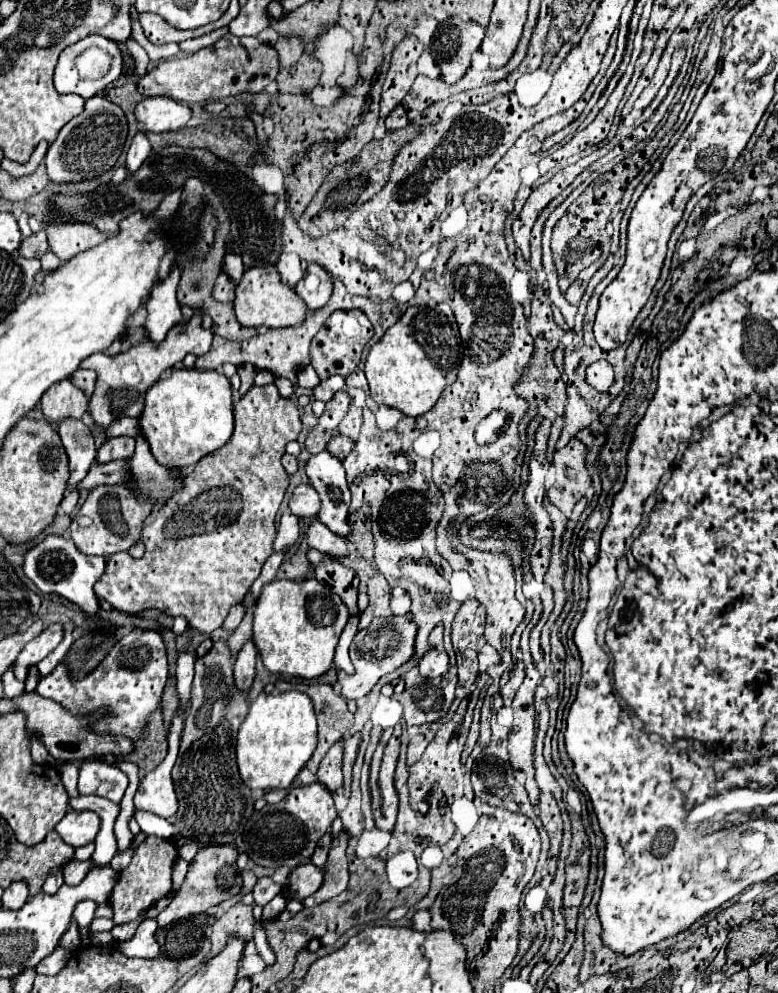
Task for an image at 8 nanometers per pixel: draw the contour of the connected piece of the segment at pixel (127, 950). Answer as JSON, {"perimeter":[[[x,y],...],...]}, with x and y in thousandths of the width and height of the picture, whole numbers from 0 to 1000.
{"perimeter":[[[186,925],[179,934],[171,946],[161,950],[148,950],[148,954],[161,960],[163,964],[186,964],[197,966],[204,962],[204,952],[199,948],[199,938],[202,938],[202,927],[199,925]]]}

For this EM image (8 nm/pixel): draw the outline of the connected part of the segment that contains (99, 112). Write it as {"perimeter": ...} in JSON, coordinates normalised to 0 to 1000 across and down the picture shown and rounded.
{"perimeter":[[[130,96],[112,100],[107,114],[94,118],[76,132],[73,140],[63,146],[63,152],[58,156],[63,180],[71,184],[89,184],[89,182],[120,180],[140,172],[158,152],[161,138],[163,138],[163,120],[158,110]]]}

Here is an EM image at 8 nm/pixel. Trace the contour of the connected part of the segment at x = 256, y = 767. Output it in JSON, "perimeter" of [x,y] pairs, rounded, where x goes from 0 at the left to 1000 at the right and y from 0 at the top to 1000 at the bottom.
{"perimeter":[[[369,696],[359,700],[343,700],[335,698],[320,712],[320,718],[315,726],[310,728],[307,740],[305,740],[305,772],[310,787],[320,795],[369,795],[382,778],[392,772],[392,768],[400,764],[402,756],[407,752],[407,724],[402,718],[400,704],[392,698],[384,696]]]}

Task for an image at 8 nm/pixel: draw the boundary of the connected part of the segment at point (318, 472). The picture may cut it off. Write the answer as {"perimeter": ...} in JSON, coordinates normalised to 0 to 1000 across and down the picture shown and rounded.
{"perimeter":[[[413,454],[407,458],[400,458],[400,462],[392,468],[392,476],[413,503],[407,525],[420,529],[431,539],[449,543],[451,541],[451,529],[449,529],[451,494],[443,484],[441,466],[431,462],[425,456]]]}

